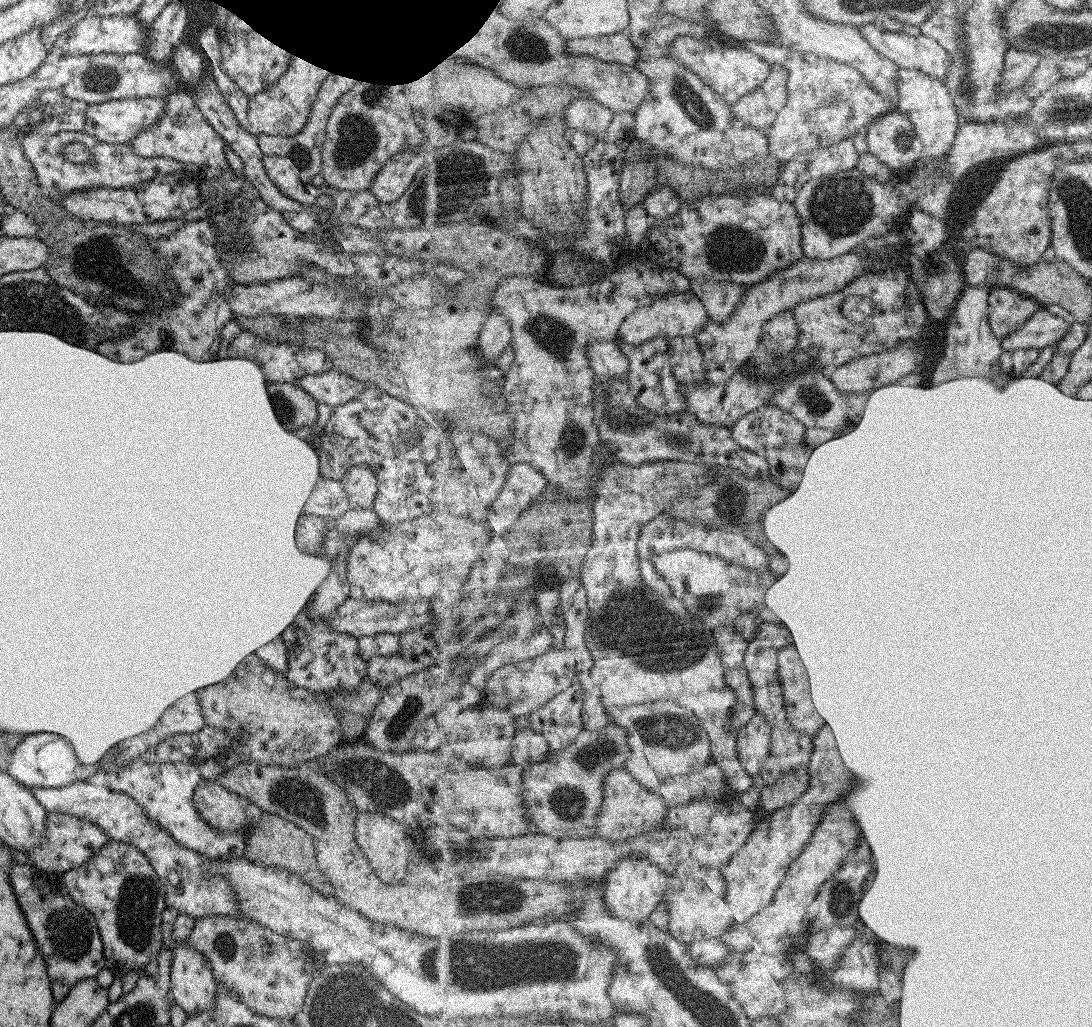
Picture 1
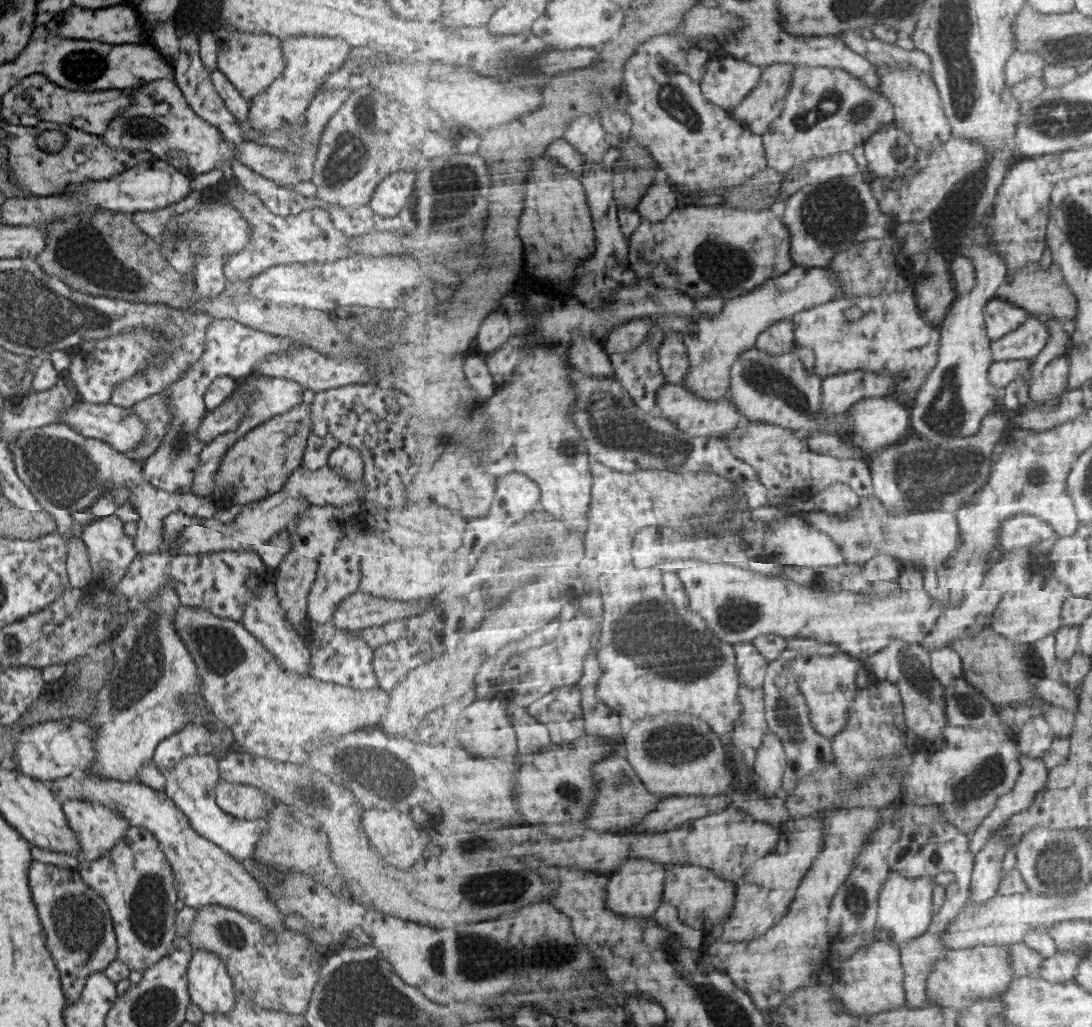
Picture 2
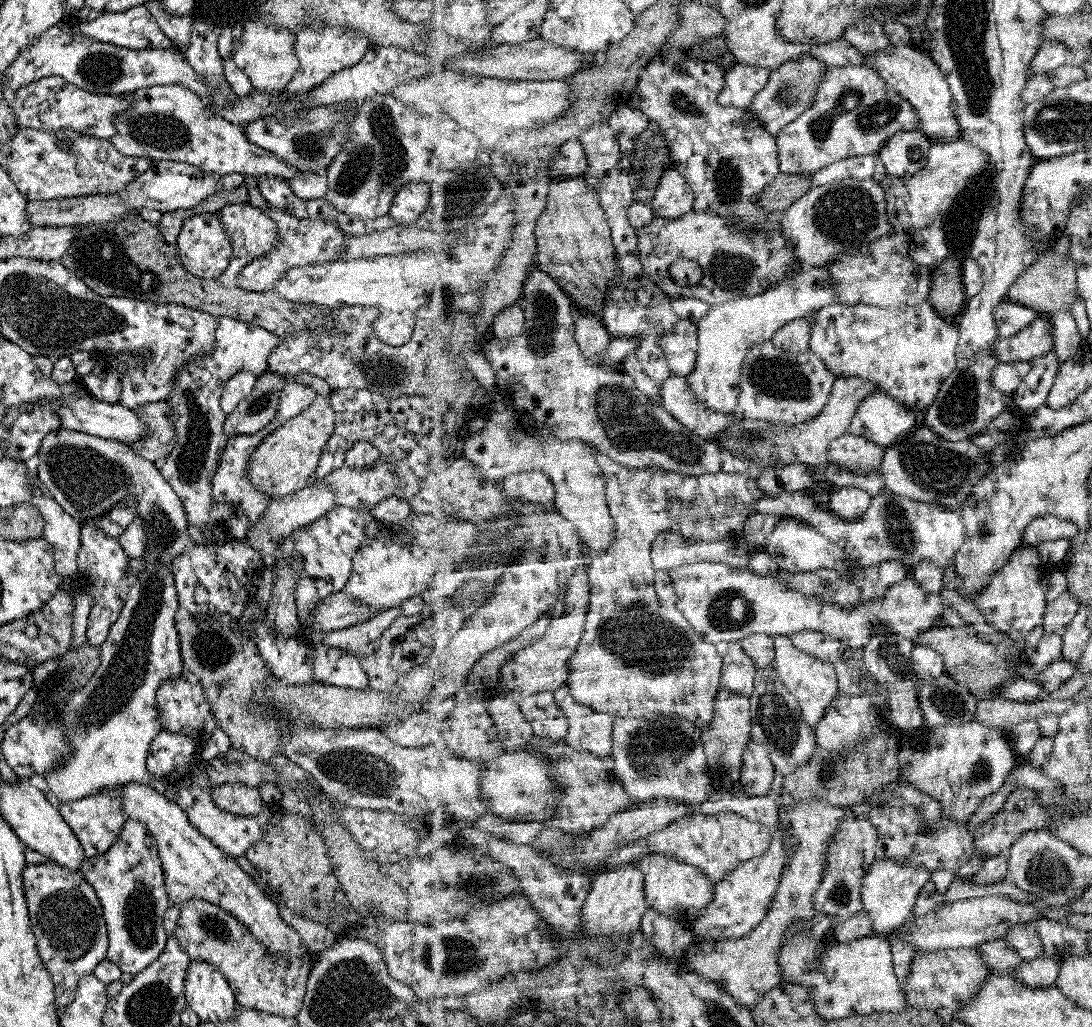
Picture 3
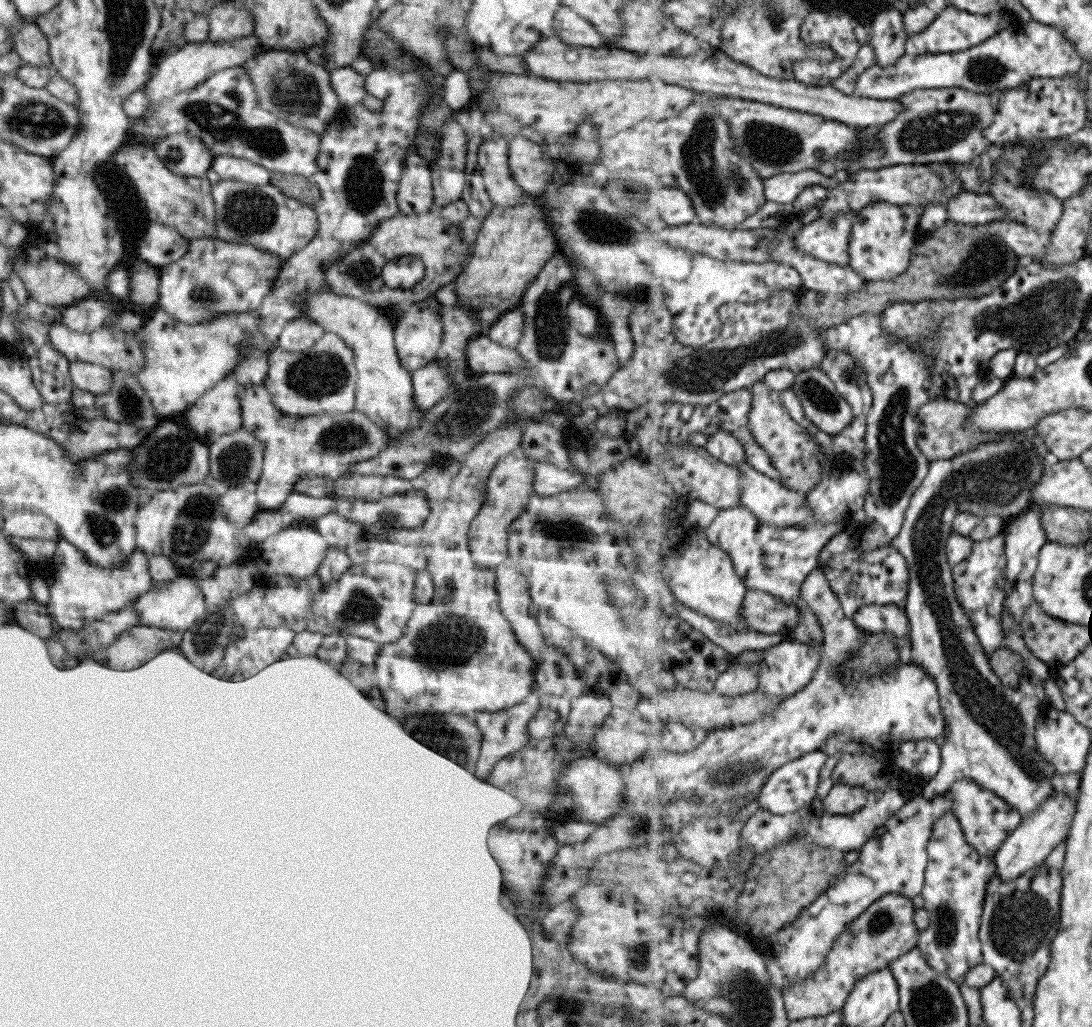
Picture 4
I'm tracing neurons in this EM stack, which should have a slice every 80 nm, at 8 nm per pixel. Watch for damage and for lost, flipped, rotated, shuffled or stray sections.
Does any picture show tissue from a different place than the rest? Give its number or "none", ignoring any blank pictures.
none

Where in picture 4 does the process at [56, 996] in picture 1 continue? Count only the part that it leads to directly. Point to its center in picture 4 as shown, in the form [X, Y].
[1020, 919]

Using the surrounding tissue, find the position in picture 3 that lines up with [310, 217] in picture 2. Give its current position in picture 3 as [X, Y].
[323, 218]

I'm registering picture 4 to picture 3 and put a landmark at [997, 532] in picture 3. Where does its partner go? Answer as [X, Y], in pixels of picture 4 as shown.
[94, 532]

